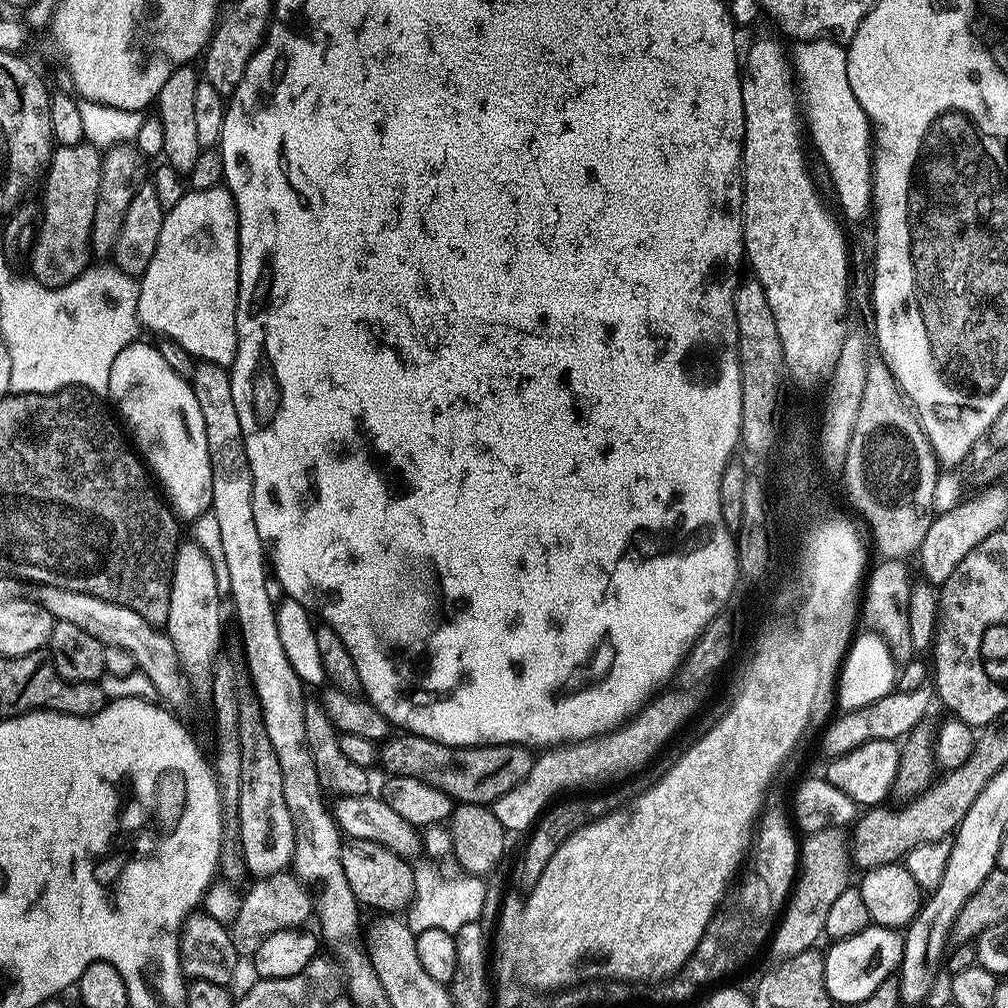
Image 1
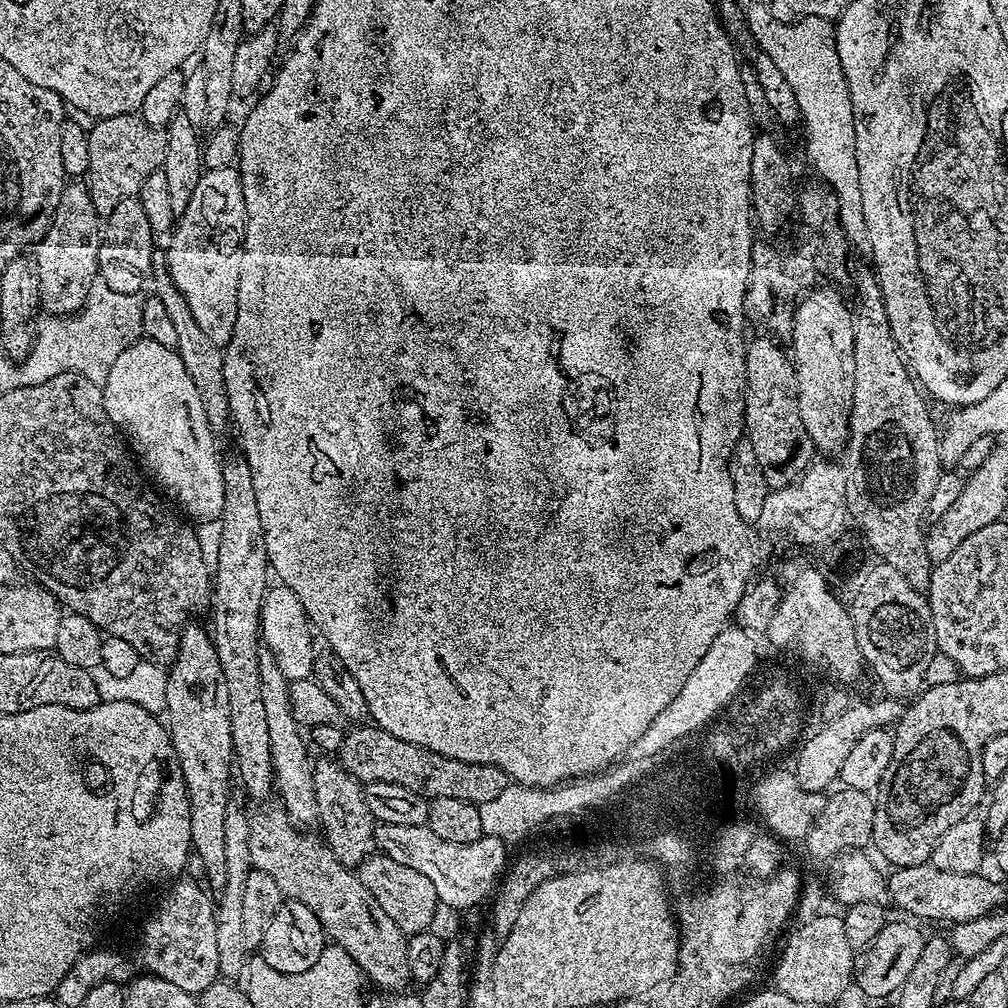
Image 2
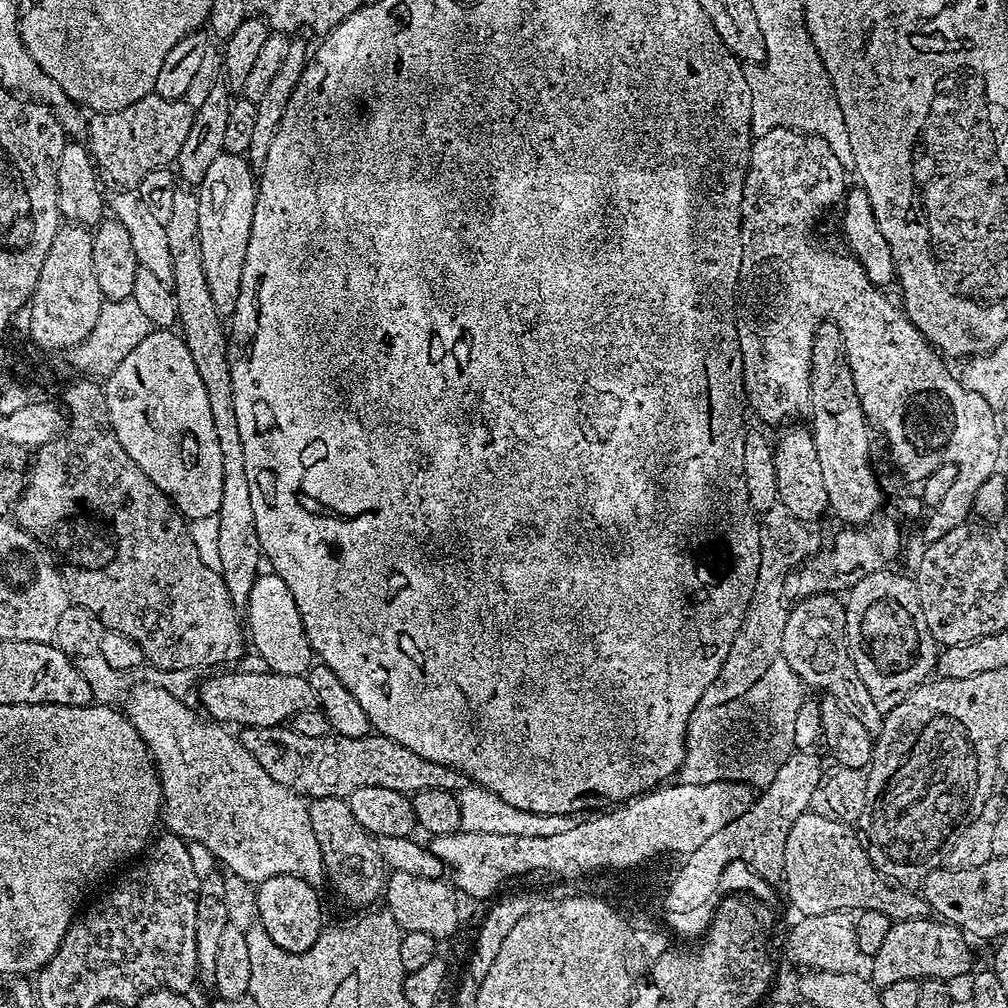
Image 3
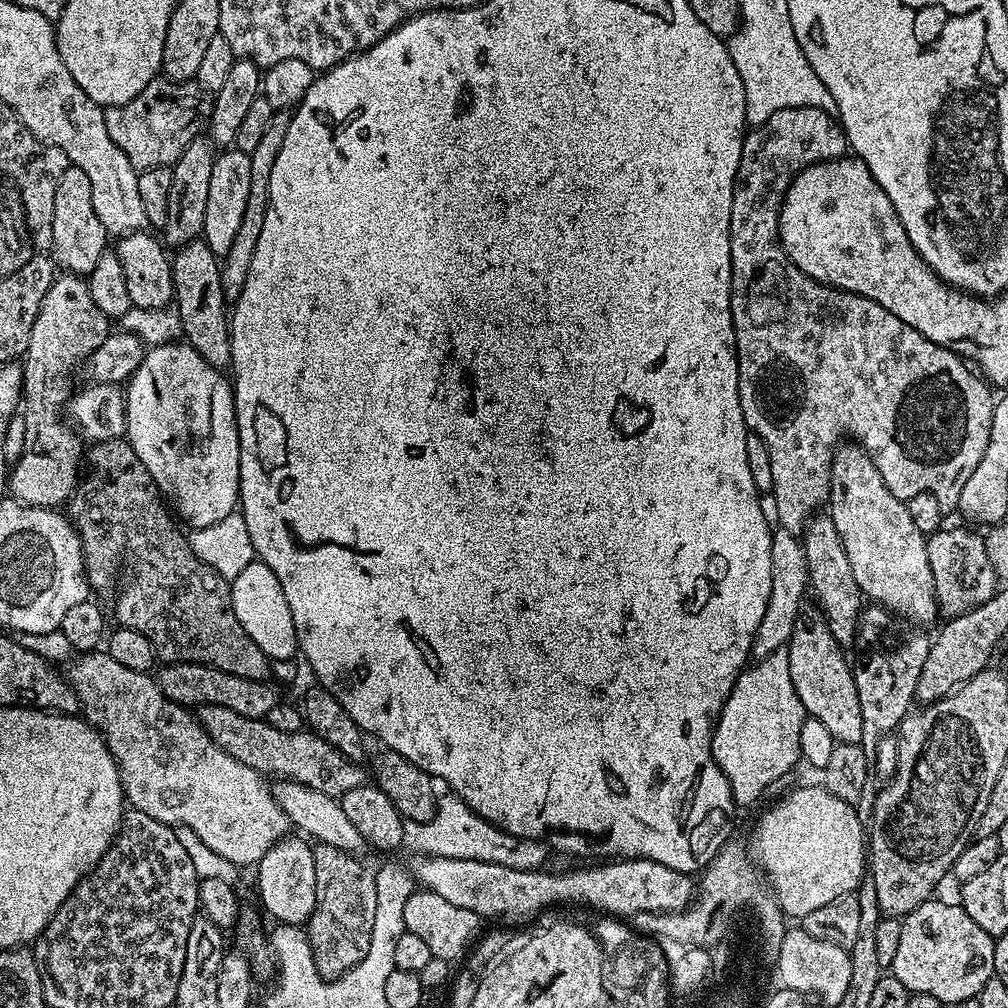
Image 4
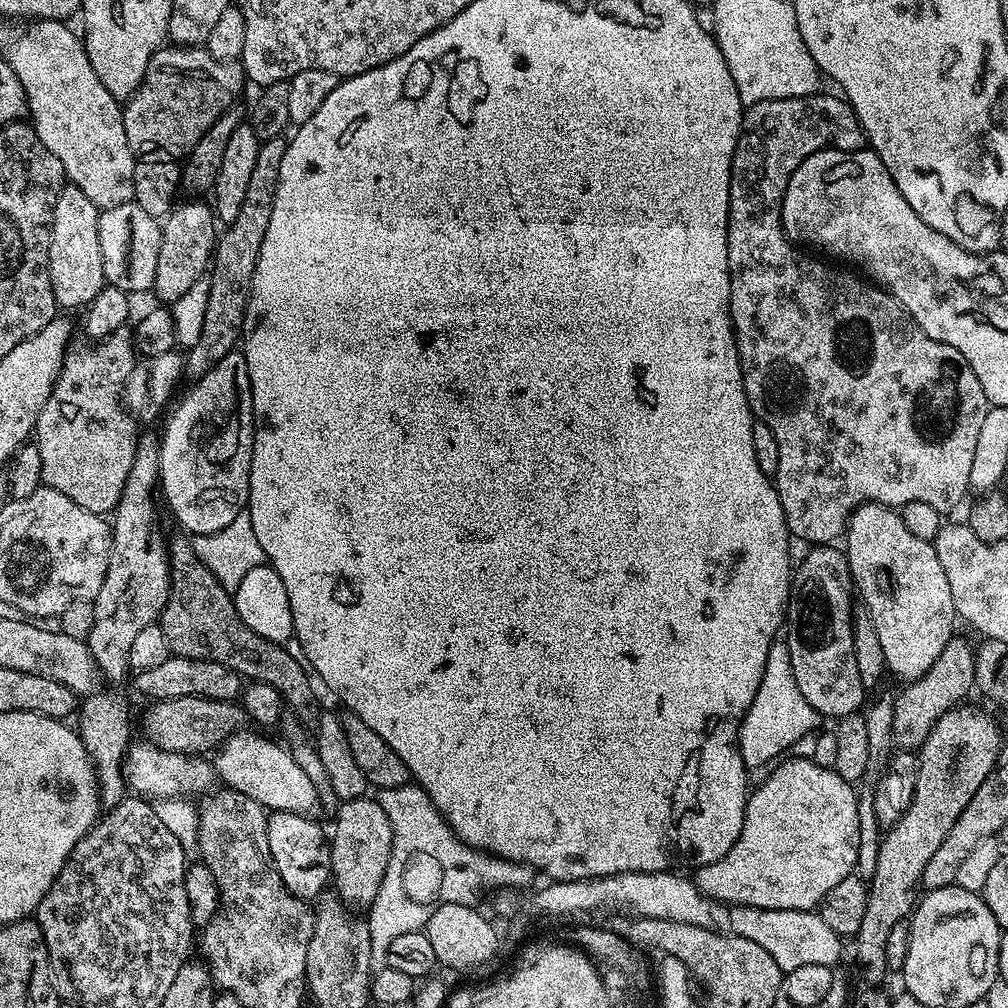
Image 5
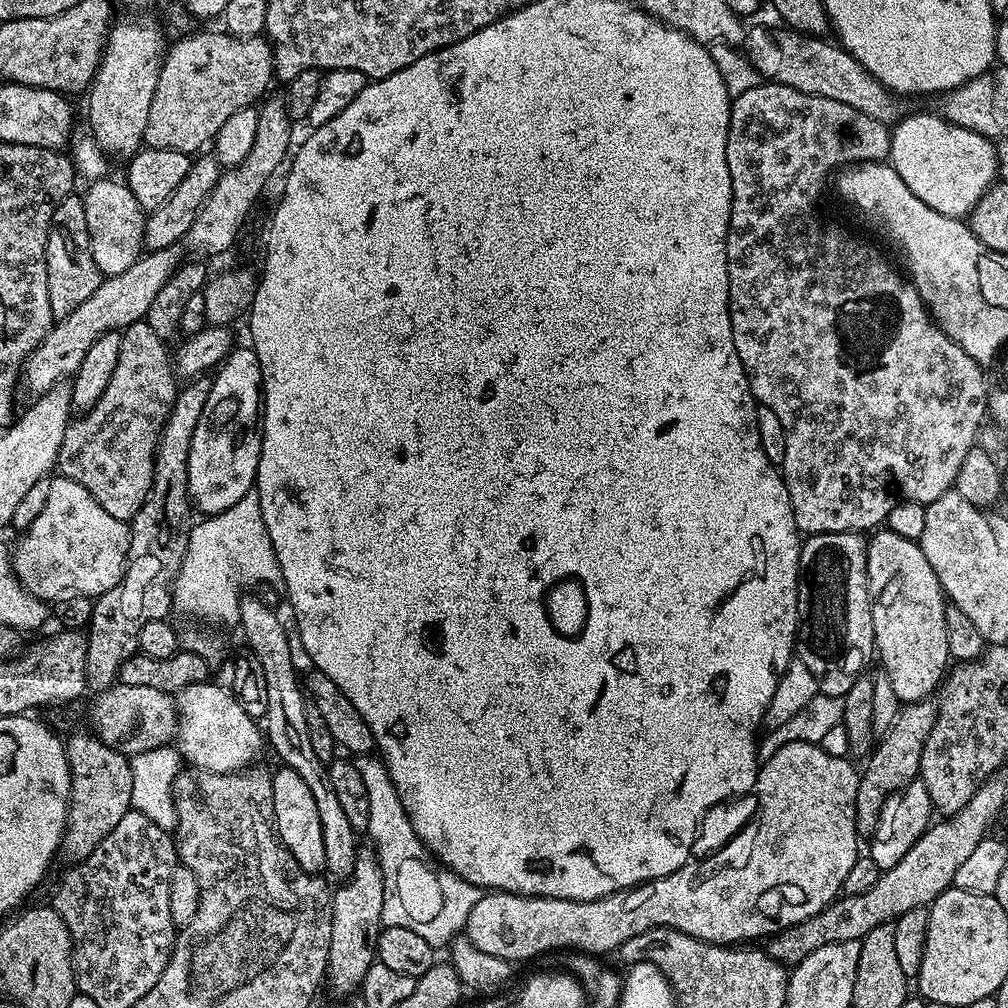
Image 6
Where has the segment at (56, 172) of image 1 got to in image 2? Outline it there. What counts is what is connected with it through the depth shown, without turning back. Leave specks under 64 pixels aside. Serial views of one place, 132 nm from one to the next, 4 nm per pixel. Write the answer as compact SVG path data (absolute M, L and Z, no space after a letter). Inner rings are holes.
M65 183L64 193L52 219L52 226L34 249L34 267L40 287L40 306L45 313L48 311L49 317L67 318L81 311L87 304L88 292L98 280L98 246L101 227L102 218L94 210L94 202L88 193L87 183Z

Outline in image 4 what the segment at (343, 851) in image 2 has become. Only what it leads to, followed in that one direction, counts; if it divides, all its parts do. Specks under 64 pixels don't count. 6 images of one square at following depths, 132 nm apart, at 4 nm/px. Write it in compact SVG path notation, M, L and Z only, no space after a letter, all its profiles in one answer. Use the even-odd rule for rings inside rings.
M312 844L312 853L314 854L314 882L316 883L316 909L312 912L312 916L308 919L306 931L308 941L312 947L314 954L314 966L318 970L318 974L325 978L335 978L341 976L344 972L349 972L368 951L370 946L370 938L374 930L374 910L378 910L378 890L376 889L376 878L373 869L364 868L364 864L353 853L343 852L342 850L334 850L334 846L326 846L325 844Z

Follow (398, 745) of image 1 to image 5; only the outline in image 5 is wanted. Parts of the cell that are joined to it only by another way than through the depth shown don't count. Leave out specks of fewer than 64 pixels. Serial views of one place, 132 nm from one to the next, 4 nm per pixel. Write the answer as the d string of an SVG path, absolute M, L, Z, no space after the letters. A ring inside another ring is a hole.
M183 696L149 703L144 716L143 739L167 752L185 754L208 754L234 732L241 731L246 724L246 713L239 703L230 700L211 700L201 696Z

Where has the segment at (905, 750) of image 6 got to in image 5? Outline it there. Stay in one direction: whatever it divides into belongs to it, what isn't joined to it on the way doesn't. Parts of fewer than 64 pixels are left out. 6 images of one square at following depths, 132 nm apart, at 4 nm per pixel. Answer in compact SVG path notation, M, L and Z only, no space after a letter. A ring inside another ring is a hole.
M953 635L950 642L940 655L934 665L922 678L909 680L903 685L904 688L897 696L894 696L894 730L892 731L892 743L900 750L919 750L926 742L930 730L951 708L957 707L968 696L968 691L975 689L974 674L975 649L969 642L960 638L960 635Z

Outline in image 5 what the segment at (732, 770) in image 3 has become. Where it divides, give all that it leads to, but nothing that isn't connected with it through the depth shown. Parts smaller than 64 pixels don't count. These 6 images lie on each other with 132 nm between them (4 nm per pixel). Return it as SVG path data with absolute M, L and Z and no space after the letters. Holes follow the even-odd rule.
M775 641L771 646L770 654L767 655L766 668L758 692L740 722L737 744L744 764L753 770L764 763L775 761L787 753L796 741L811 735L815 731L813 728L817 722L820 722L819 713L810 706L810 702L798 689L797 679L794 678L794 670L790 663L787 641Z

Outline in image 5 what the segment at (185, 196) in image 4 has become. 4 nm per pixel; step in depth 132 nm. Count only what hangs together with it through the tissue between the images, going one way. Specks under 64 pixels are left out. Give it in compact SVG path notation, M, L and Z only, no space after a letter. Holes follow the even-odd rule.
M188 200L173 204L168 215L160 225L160 245L158 246L158 271L160 280L168 280L164 296L176 296L176 284L180 284L180 293L186 294L202 274L207 273L214 251L214 241L218 236L218 221L211 203L200 200Z

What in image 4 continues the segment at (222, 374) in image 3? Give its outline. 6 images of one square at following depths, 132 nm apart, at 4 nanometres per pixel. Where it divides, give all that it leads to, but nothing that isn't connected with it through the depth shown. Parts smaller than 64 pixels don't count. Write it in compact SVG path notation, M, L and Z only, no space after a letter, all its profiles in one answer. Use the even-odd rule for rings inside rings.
M201 238L175 249L171 262L174 307L180 315L183 339L191 348L198 350L198 354L202 354L202 358L206 358L210 366L221 370L227 369L232 362L232 337L230 312L226 307L220 278L221 261Z

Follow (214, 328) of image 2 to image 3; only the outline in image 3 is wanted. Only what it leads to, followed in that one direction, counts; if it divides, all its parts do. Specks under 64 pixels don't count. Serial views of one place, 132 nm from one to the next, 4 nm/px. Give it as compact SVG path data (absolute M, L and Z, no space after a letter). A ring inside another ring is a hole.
M225 151L218 158L214 158L210 170L206 170L206 178L198 185L198 238L202 238L202 266L206 269L206 280L210 282L214 306L224 318L231 317L236 311L238 294L242 290L242 266L246 266L246 246L250 242L250 230L254 222L257 183L257 177L248 165L247 159Z

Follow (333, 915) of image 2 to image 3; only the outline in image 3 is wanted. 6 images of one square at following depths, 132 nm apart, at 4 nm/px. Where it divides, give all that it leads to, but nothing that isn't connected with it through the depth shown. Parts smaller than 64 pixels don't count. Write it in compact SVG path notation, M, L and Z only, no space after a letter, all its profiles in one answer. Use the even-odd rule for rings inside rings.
M145 682L129 688L122 701L124 715L134 730L138 730L156 763L162 793L163 827L165 824L171 835L185 842L201 844L216 862L228 867L231 875L249 880L253 886L275 876L293 876L313 886L323 885L326 877L322 850L318 850L318 842L314 839L314 826L310 826L305 797L274 782L274 778L254 762L250 750L243 748L233 733L232 736L228 733L225 725L205 718L195 707L187 708L176 695L175 691Z

